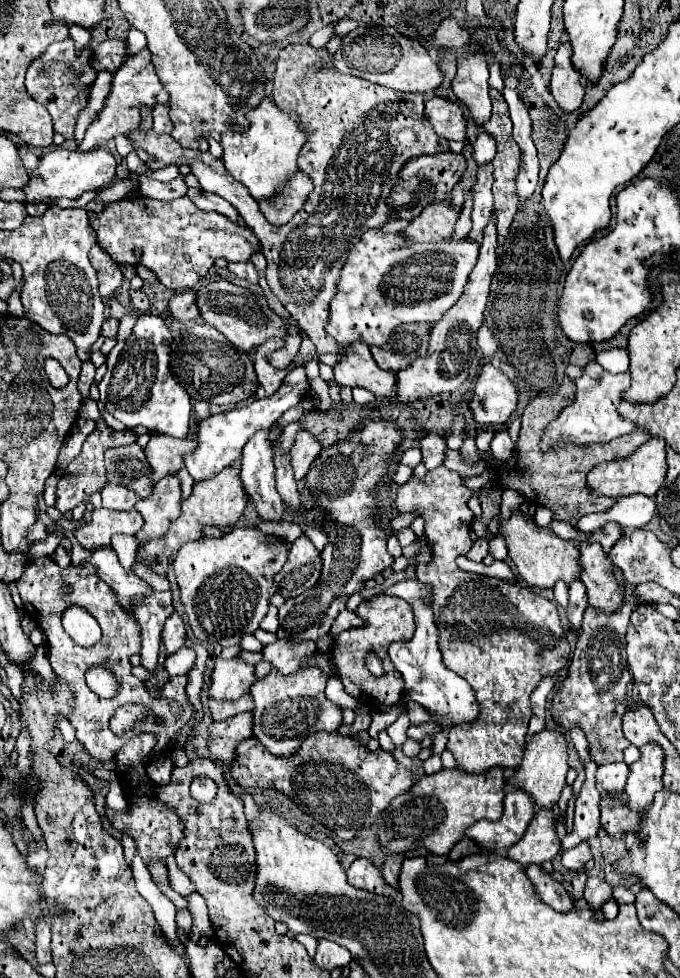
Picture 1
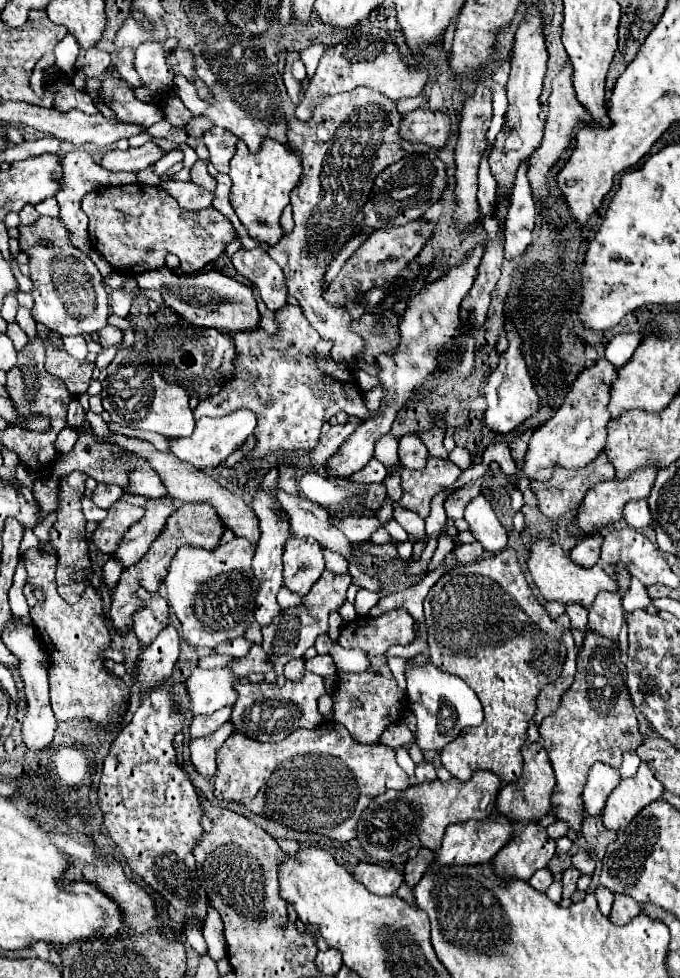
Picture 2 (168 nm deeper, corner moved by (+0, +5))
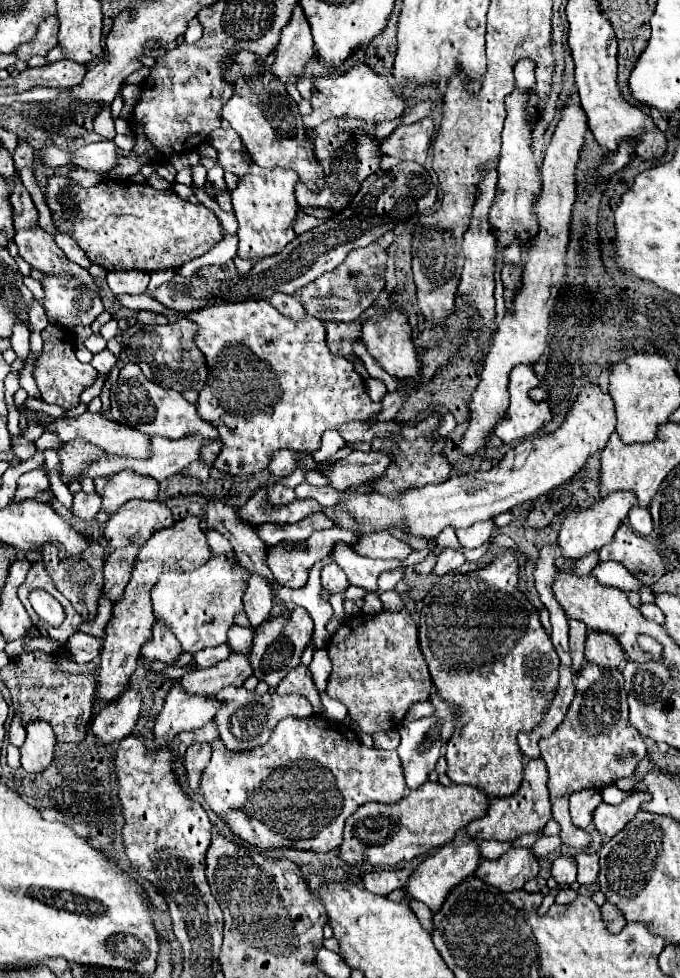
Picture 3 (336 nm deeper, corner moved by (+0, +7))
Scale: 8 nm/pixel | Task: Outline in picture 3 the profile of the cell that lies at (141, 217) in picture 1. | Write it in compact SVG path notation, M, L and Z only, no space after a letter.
M52 176L46 184L46 200L54 224L70 232L86 256L106 270L178 270L224 238L212 210L184 202L174 190L156 190L148 184L104 180L92 188L78 188L66 176Z

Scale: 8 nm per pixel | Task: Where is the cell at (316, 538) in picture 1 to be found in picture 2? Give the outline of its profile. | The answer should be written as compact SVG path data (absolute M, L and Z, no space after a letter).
M324 550L324 560L326 560L326 570L340 576L348 572L348 562L342 556L336 556L332 550Z

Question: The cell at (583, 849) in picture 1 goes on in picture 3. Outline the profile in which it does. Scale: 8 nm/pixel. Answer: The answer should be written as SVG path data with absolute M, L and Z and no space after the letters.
M578 852L574 858L578 862L578 882L592 884L598 876L598 854Z

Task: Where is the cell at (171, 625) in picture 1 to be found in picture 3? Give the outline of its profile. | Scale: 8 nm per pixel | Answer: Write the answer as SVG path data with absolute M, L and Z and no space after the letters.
M136 688L122 690L116 702L110 702L92 722L92 732L104 744L112 744L132 734L142 708L142 694Z

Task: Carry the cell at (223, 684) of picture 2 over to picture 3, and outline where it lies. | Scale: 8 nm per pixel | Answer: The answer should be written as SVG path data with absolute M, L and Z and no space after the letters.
M180 684L172 686L172 690L166 696L166 704L156 718L156 746L172 742L182 730L202 728L214 718L214 712L218 712L218 702L214 700L214 696L198 696L186 692Z

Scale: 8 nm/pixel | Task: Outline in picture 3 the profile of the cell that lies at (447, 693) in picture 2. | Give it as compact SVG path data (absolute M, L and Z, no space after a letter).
M436 690L430 694L428 702L434 706L434 714L420 718L420 720L412 720L412 722L402 722L400 726L400 746L398 746L398 756L402 760L402 768L404 768L404 776L406 776L406 786L408 788L420 788L426 780L428 774L434 770L434 764L440 756L440 748L444 742L450 740L450 736L454 734L454 728L458 724L458 708L454 704L450 704L448 700L442 700Z

